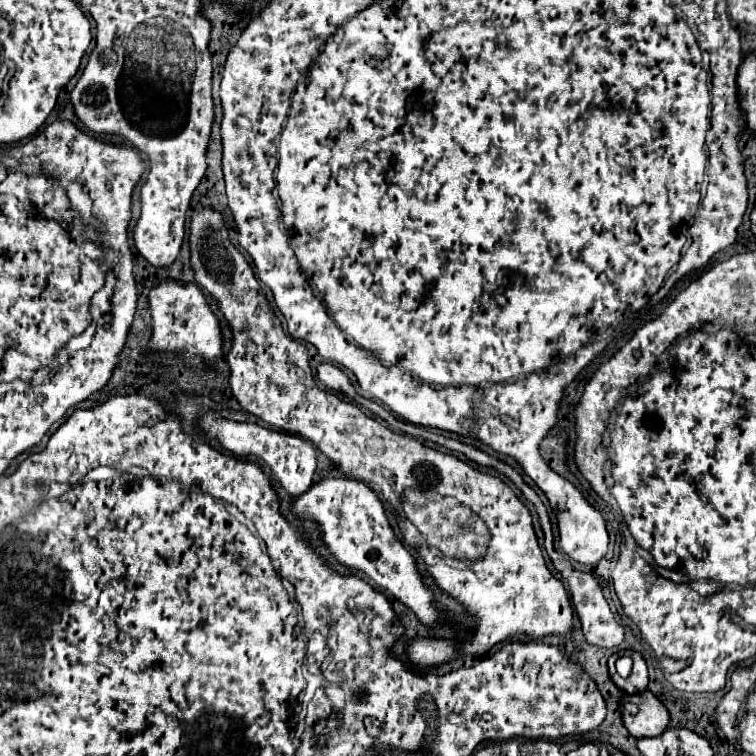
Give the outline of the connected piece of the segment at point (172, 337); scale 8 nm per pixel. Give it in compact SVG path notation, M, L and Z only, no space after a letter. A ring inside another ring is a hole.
M160 284L150 290L150 308L152 308L152 340L150 350L170 350L182 352L188 358L200 354L204 360L214 362L222 350L222 334L218 318L208 310L206 298L196 284Z

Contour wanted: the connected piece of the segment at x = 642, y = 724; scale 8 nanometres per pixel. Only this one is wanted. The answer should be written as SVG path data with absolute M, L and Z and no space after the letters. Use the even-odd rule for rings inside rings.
M650 690L624 694L620 700L620 712L624 726L634 738L658 736L668 728L670 722L668 710Z

